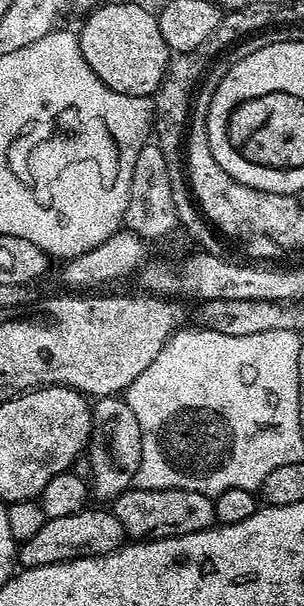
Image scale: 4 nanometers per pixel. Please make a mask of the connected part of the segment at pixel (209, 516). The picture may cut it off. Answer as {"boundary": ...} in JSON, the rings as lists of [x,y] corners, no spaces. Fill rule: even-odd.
{"boundary":[[[182,488],[165,490],[123,490],[111,503],[112,514],[122,524],[125,535],[132,540],[155,540],[186,536],[190,532],[211,530],[216,522],[214,501],[202,492],[190,492]]]}

